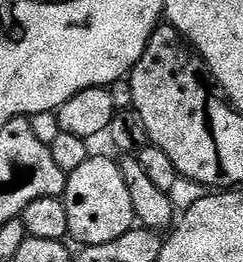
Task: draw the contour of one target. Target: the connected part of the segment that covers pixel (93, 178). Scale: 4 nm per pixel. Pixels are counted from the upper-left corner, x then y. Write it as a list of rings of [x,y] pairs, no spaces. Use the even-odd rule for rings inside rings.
[[[90,155],[84,166],[68,173],[66,190],[60,199],[68,214],[69,239],[75,245],[104,246],[104,242],[113,242],[120,234],[128,234],[128,230],[135,227],[132,198],[128,195],[128,186],[124,186],[124,174],[117,159]]]

